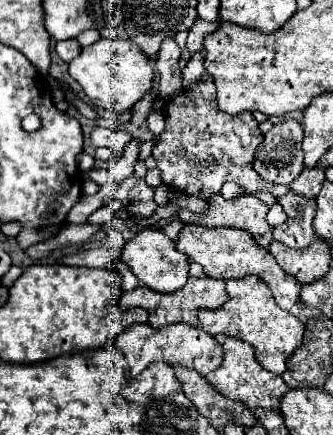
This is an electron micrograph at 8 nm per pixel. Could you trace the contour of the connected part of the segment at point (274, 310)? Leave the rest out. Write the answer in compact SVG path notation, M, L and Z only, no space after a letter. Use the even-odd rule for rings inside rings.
M244 276L240 280L226 280L226 292L228 302L220 306L218 310L200 310L200 328L204 328L208 334L226 334L232 338L240 338L254 346L256 358L262 364L262 368L282 374L286 370L286 358L302 344L304 336L304 324L290 314L288 310L282 310L272 296L272 290L268 284L264 284L258 276Z

